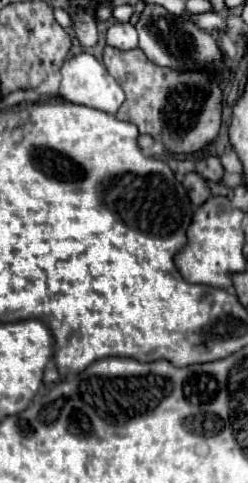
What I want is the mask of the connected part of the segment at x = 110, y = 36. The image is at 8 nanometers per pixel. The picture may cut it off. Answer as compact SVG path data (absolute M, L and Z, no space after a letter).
M114 23L106 33L106 43L116 49L138 47L138 33L132 23Z

